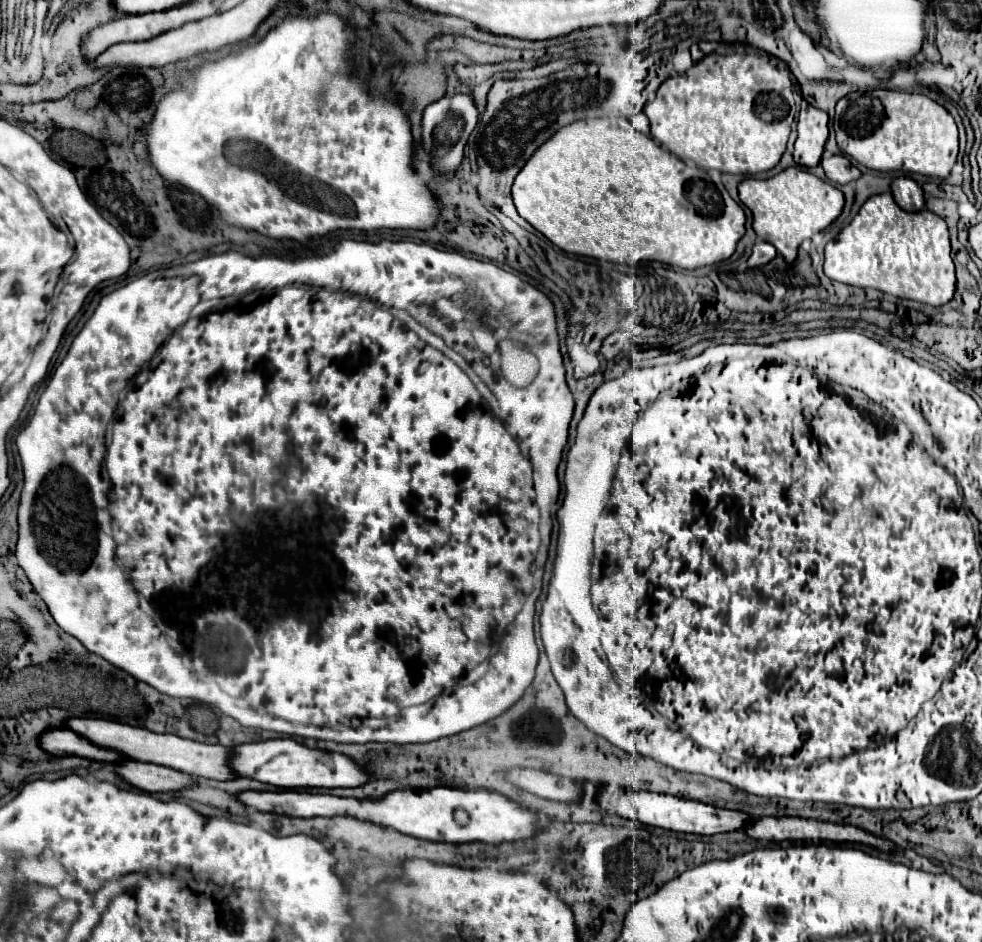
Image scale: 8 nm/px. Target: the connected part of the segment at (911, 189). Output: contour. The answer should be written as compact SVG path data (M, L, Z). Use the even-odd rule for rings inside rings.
M899 176L897 180L893 180L891 192L893 192L895 202L897 202L903 210L907 210L907 212L919 212L919 210L925 206L923 190L921 190L921 186L919 186L915 180L911 180L911 178Z

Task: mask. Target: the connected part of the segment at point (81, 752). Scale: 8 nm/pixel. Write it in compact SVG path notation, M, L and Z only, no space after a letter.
M51 728L43 738L39 738L39 748L53 754L53 756L81 756L97 762L119 762L123 760L121 754L115 754L113 750L105 750L99 746L93 746L89 740L83 740L75 732L67 728Z

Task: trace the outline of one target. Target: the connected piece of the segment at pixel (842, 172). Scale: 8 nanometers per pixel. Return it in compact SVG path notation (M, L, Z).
M833 154L821 160L825 176L835 184L849 184L861 176L861 170L851 164L851 160L843 154Z

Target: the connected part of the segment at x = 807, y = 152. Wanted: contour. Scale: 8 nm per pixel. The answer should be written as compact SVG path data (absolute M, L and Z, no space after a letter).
M809 104L803 106L799 114L799 134L795 140L793 158L799 166L817 166L827 142L827 112L817 110Z

